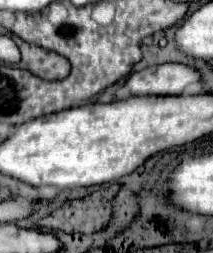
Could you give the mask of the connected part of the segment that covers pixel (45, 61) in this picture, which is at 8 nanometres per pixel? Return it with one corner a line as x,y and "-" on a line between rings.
16,36
16,46
20,48
20,62
16,64
18,68
30,70
32,74
36,74
38,78
44,80
56,80
56,78
66,78
70,74
70,62
64,60
64,56
32,46
28,42
24,42
22,38

